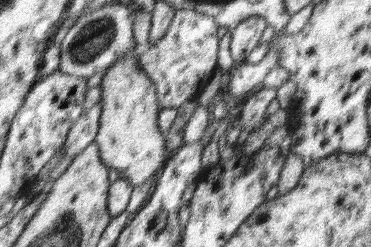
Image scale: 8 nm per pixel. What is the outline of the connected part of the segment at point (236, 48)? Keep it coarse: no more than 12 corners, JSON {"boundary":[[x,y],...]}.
{"boundary":[[252,16],[232,31],[234,66],[259,45],[266,21]]}

